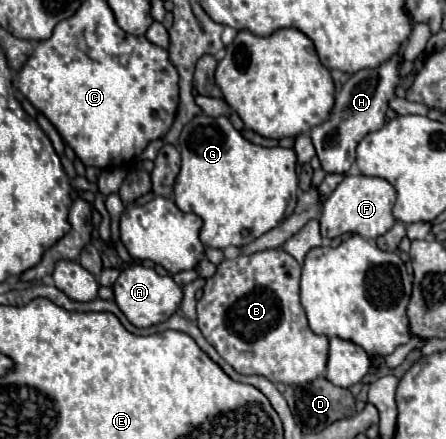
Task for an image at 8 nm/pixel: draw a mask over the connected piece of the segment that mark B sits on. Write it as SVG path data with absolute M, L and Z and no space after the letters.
M266 249L266 251L260 251L260 253L254 253L254 255L238 255L236 259L224 259L214 277L210 277L204 285L204 295L202 299L198 301L198 327L202 331L202 335L206 337L206 341L224 357L224 361L228 361L236 373L240 375L262 375L266 379L270 379L272 383L284 383L284 385L304 385L304 383L310 383L314 381L316 377L322 377L324 371L326 371L326 357L328 357L328 339L324 335L316 335L310 327L308 327L308 321L306 321L306 313L300 305L300 265L298 261L286 253L284 249Z

